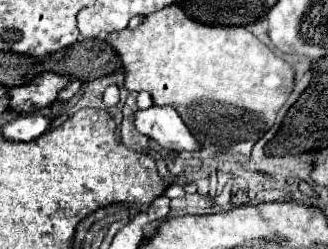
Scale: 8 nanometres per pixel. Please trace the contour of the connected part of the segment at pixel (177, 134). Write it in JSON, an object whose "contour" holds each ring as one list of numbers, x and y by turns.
{"contour":[[152,106,148,110,138,110,136,130,156,140,162,148,168,148,174,152,180,152,180,150,194,152,202,148,172,106,162,106,162,108]]}

